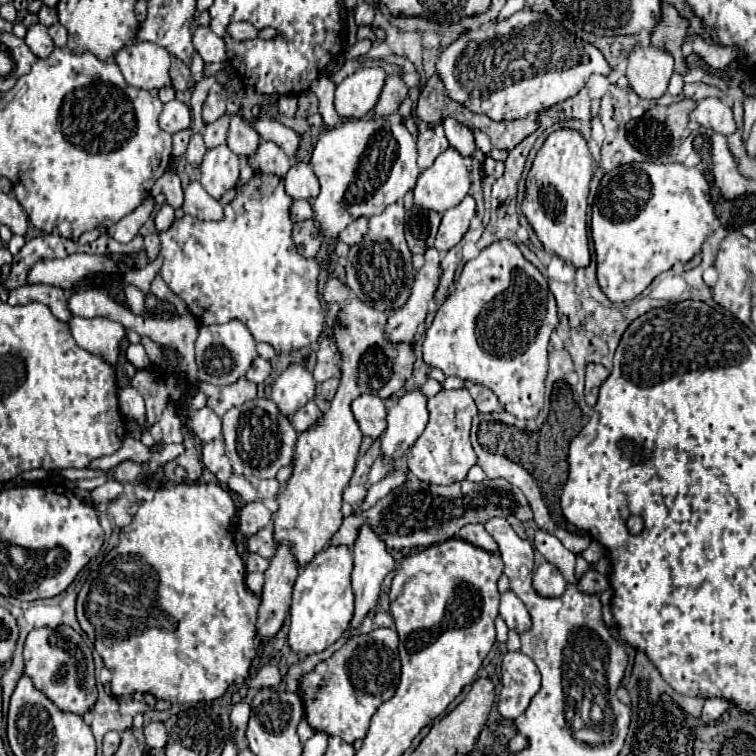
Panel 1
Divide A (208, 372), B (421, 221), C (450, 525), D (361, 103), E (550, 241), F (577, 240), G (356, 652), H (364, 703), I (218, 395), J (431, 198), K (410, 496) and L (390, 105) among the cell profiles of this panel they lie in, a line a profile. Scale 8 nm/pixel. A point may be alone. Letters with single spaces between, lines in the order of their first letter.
A
B
C K
D
E F
G H
I
J
L

